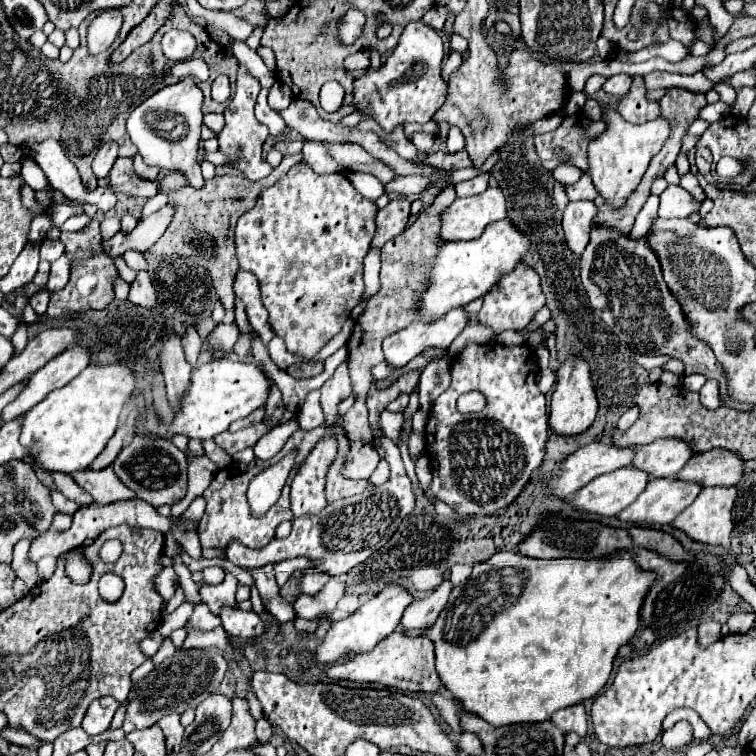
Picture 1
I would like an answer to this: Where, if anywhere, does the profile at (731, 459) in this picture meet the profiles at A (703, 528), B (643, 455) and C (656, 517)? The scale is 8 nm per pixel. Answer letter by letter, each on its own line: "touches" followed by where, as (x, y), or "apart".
A: touches (719, 485)
B: touches (685, 463)
C: touches (691, 481)

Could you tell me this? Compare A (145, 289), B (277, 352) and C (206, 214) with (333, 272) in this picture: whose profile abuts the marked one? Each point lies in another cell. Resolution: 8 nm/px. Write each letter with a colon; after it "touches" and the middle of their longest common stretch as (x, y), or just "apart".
A: apart
B: touches (287, 348)
C: touches (251, 208)

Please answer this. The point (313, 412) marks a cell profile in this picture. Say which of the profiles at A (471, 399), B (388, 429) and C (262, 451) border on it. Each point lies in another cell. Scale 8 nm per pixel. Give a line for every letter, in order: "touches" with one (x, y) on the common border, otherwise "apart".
A: apart
B: apart
C: touches (297, 421)

